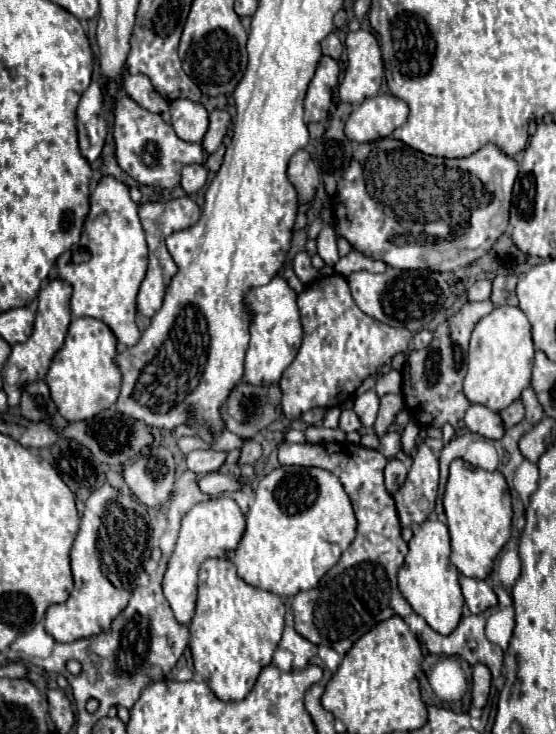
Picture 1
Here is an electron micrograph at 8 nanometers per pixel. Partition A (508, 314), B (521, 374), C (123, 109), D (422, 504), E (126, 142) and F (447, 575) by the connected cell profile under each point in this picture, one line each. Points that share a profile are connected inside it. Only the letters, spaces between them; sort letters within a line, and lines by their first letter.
A B
C E
D
F

